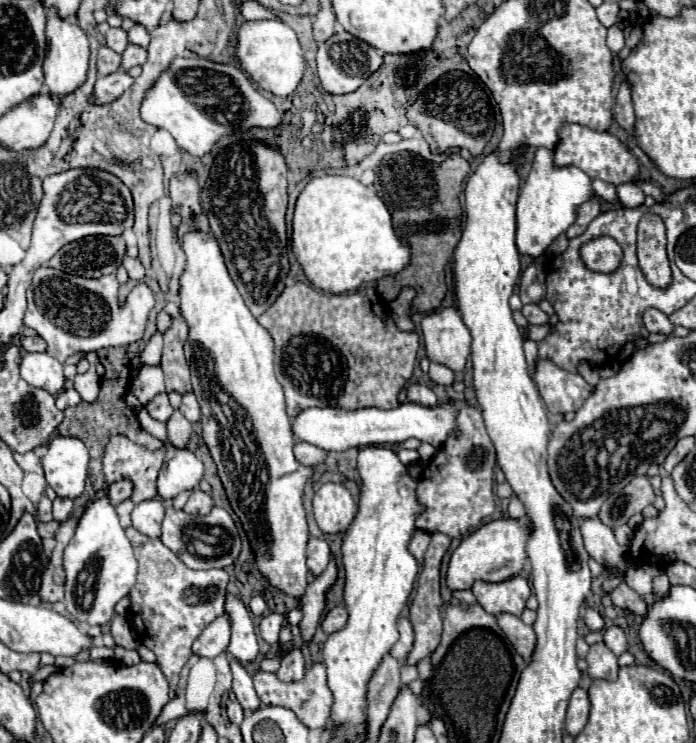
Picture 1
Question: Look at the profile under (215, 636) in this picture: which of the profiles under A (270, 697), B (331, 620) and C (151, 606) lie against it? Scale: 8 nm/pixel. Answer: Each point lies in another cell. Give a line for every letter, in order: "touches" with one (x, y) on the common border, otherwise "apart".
A: apart
B: apart
C: touches (202, 631)

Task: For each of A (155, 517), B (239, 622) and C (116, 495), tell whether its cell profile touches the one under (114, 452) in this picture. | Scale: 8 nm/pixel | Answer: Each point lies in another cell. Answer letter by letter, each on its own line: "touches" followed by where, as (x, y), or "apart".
A: touches (147, 499)
B: apart
C: touches (131, 481)

